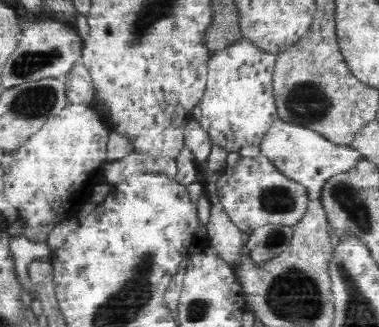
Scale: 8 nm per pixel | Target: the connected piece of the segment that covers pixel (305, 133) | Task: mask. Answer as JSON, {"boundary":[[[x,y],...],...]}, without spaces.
{"boundary":[[[279,119],[268,129],[260,143],[260,151],[285,175],[307,186],[313,200],[321,198],[329,179],[349,171],[362,158],[352,146],[337,145],[308,127],[285,119]]]}

